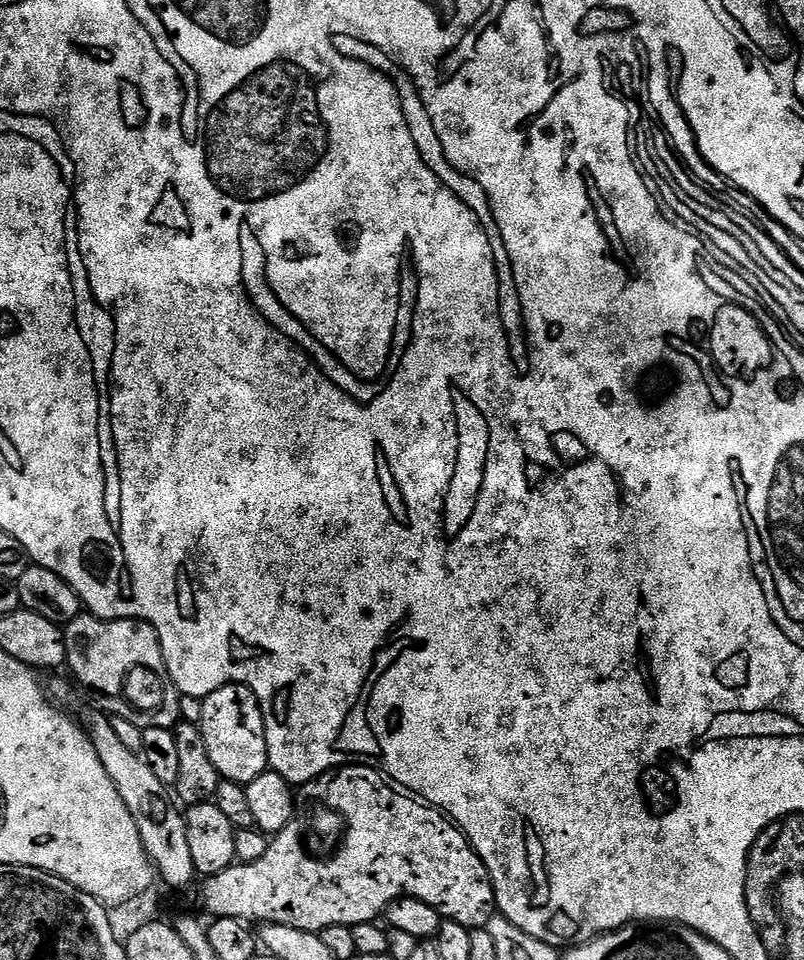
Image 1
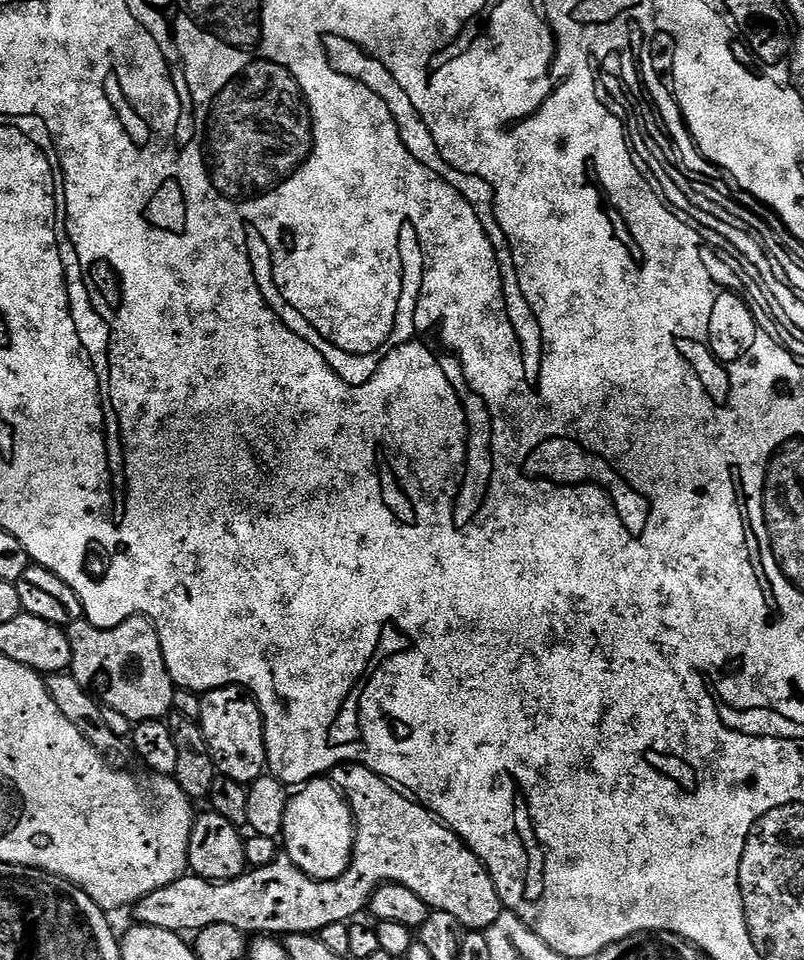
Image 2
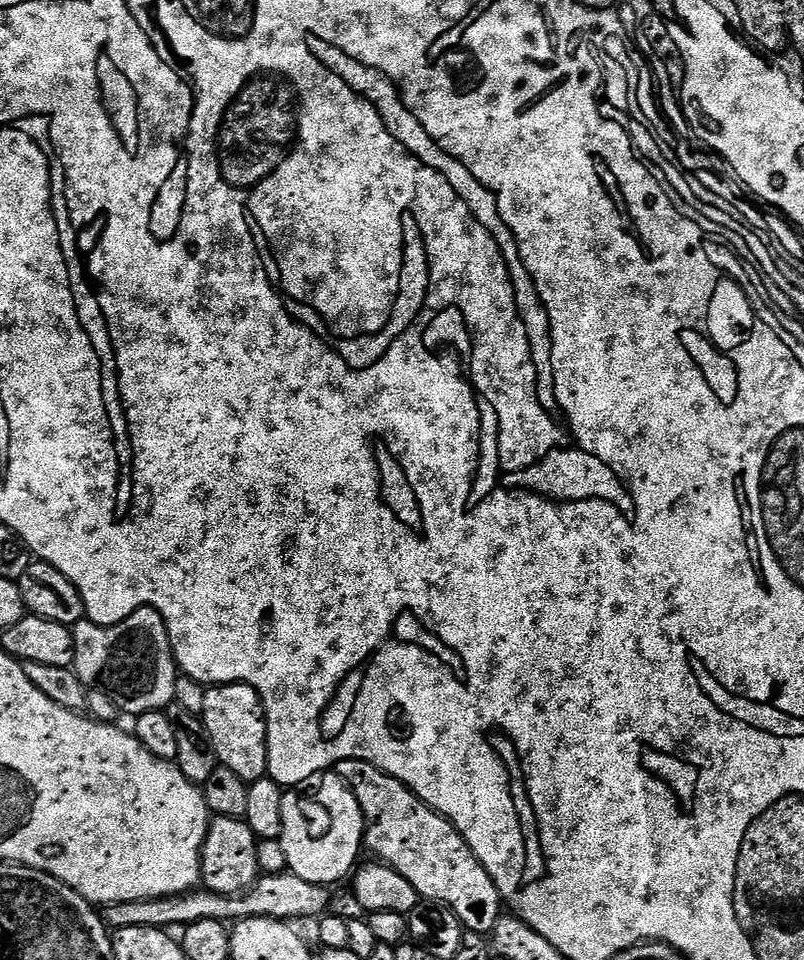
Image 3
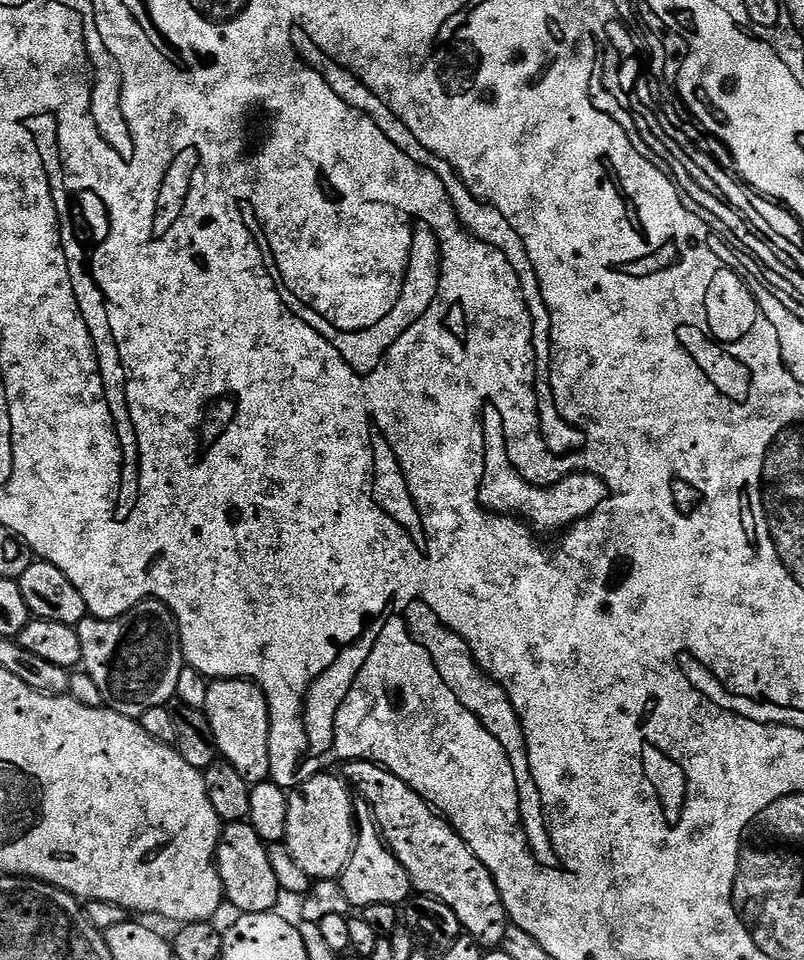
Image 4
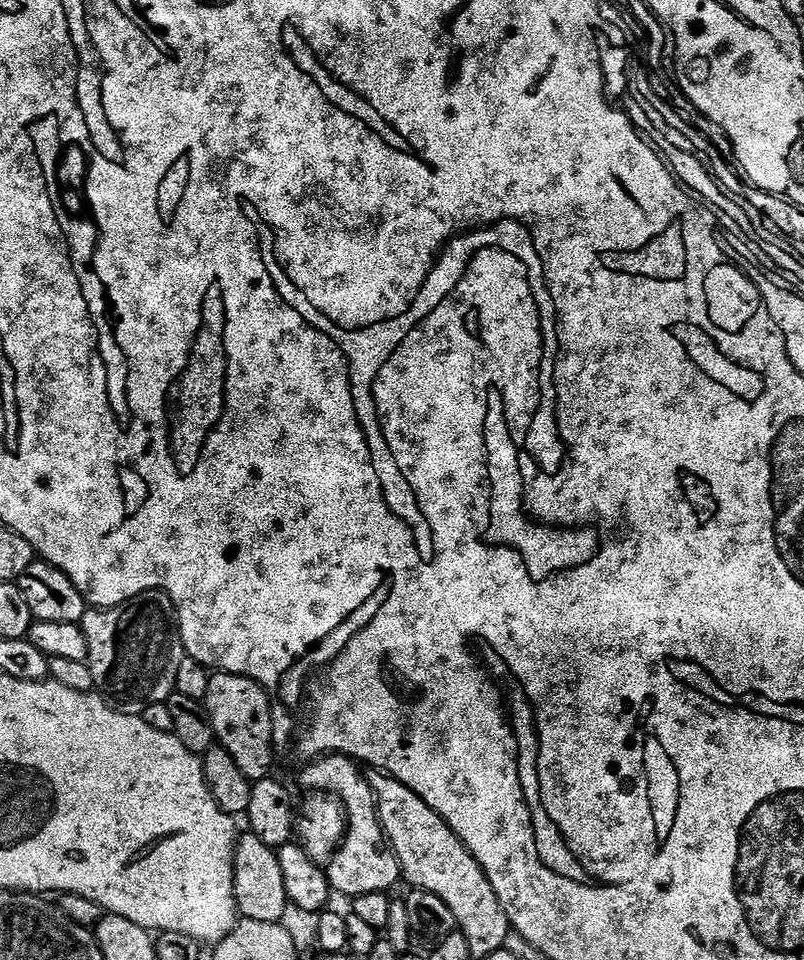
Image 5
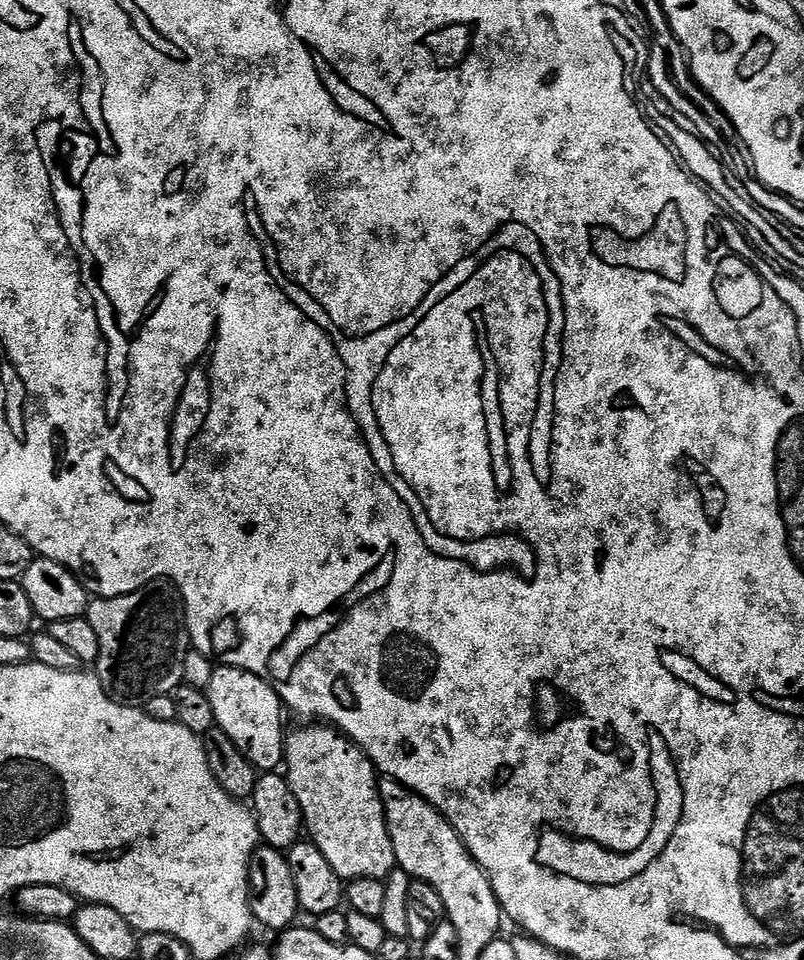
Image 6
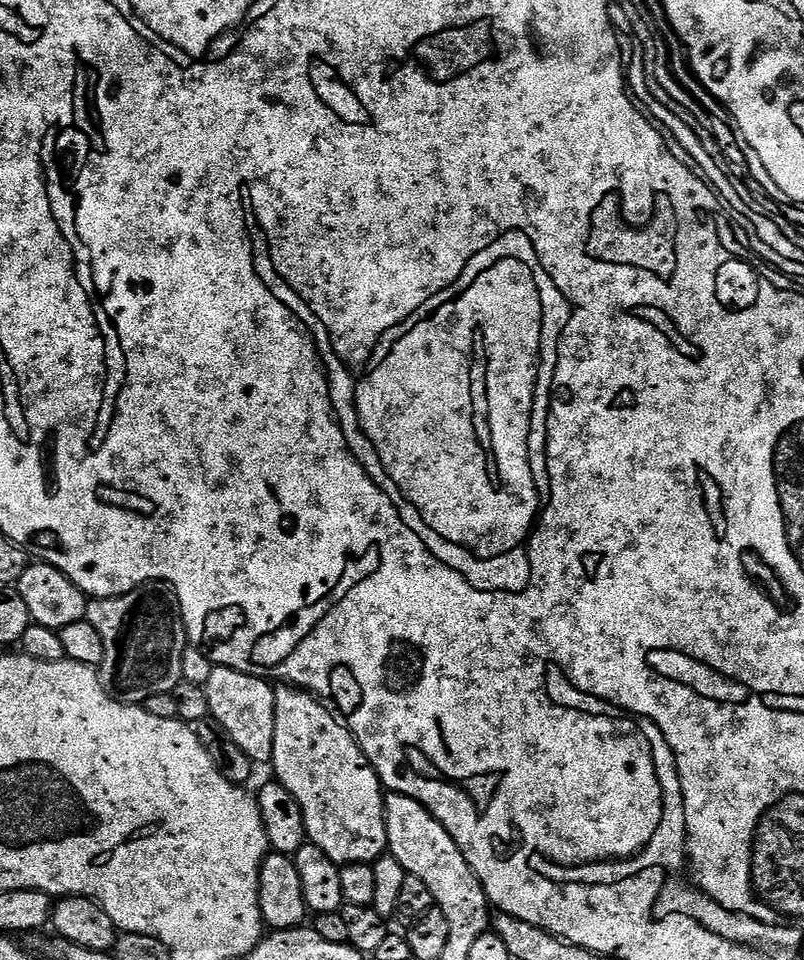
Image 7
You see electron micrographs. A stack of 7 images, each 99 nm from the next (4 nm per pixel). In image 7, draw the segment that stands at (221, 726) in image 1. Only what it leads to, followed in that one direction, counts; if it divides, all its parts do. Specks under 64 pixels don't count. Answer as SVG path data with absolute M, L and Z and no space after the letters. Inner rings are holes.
M213 667L210 678L204 683L206 698L210 698L210 716L217 720L234 738L250 758L253 765L271 765L274 754L274 706L276 705L276 688L263 676L251 676L245 672L239 672L233 668Z

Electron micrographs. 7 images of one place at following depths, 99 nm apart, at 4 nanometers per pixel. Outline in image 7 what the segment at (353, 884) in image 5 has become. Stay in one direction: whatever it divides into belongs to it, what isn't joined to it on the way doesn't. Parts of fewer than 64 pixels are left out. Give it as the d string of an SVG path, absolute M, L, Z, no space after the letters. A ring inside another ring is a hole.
M295 686L276 688L274 718L274 754L270 768L276 771L275 779L279 784L286 786L286 790L298 798L298 806L302 806L302 818L308 831L307 839L326 850L329 858L341 866L372 864L385 855L388 852L388 831L384 817L386 789L348 725L338 719L337 713L327 703Z

